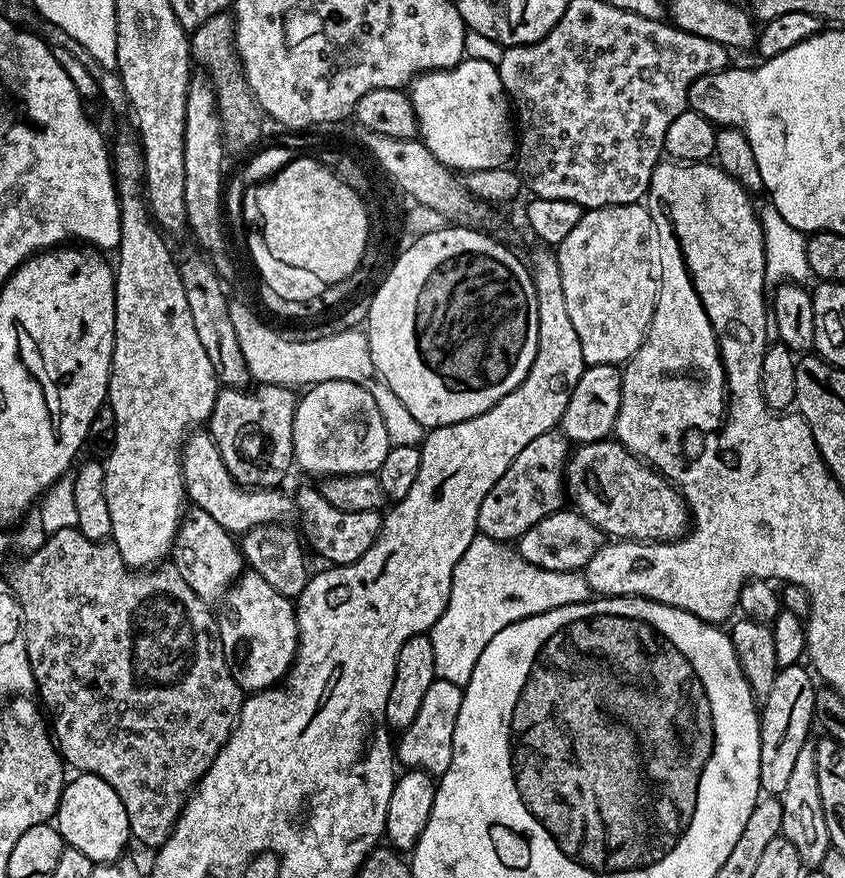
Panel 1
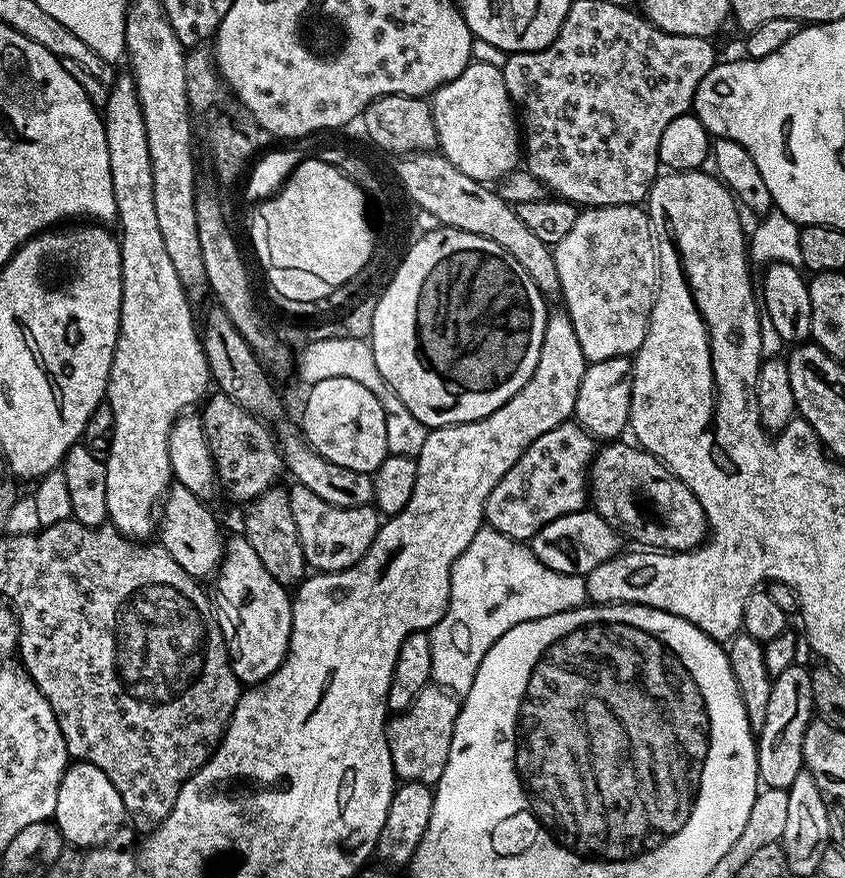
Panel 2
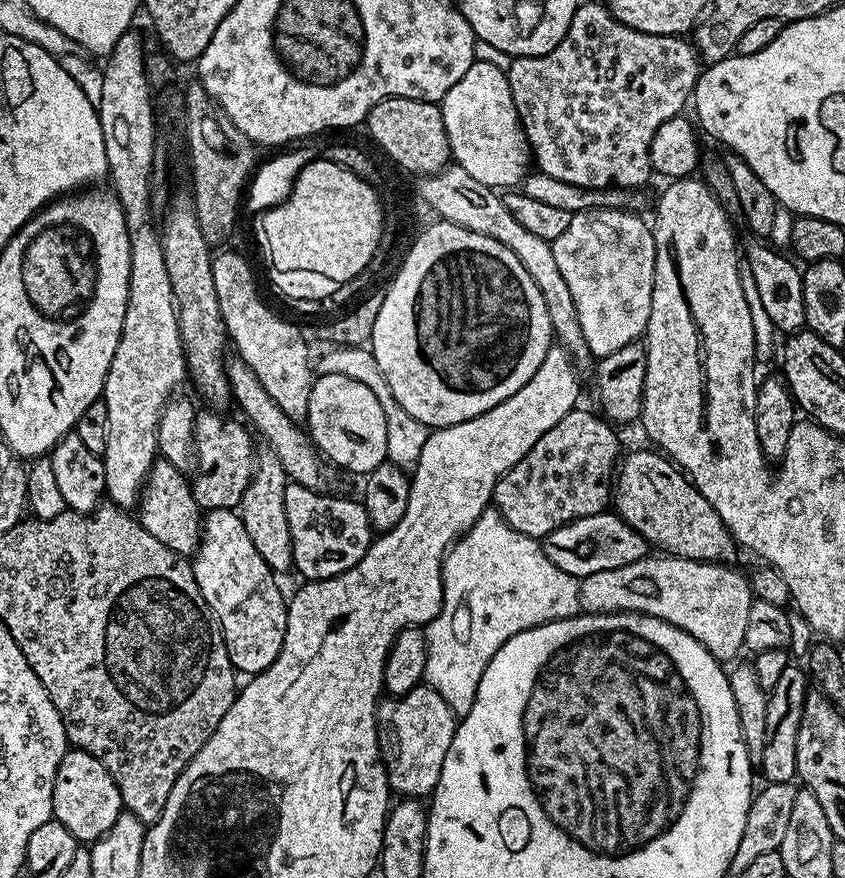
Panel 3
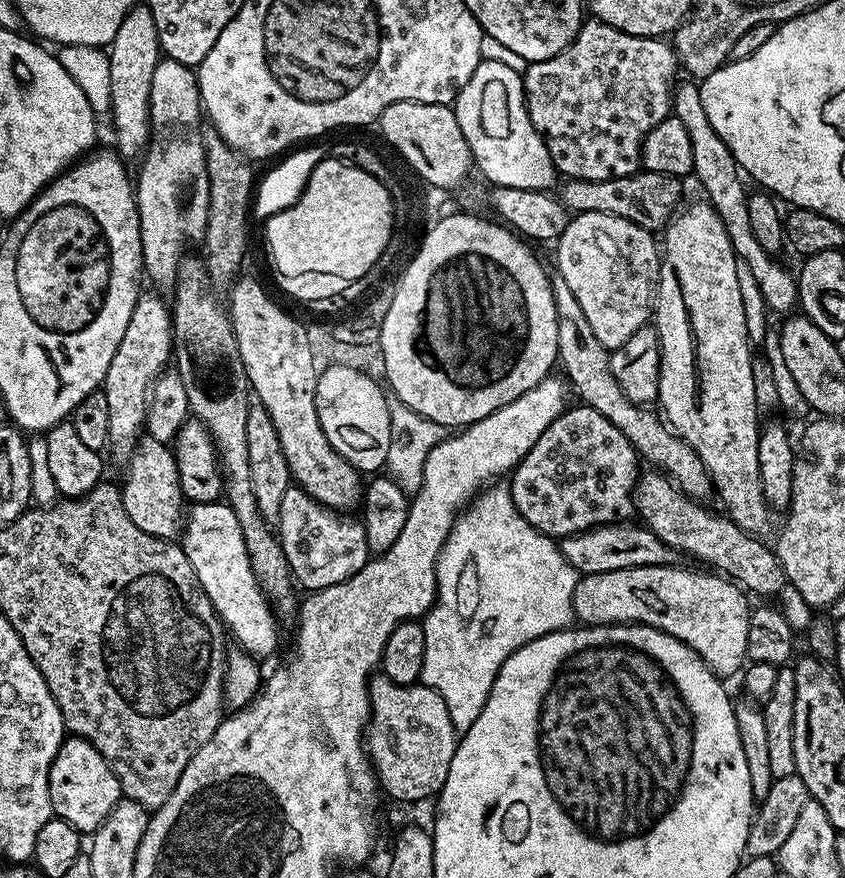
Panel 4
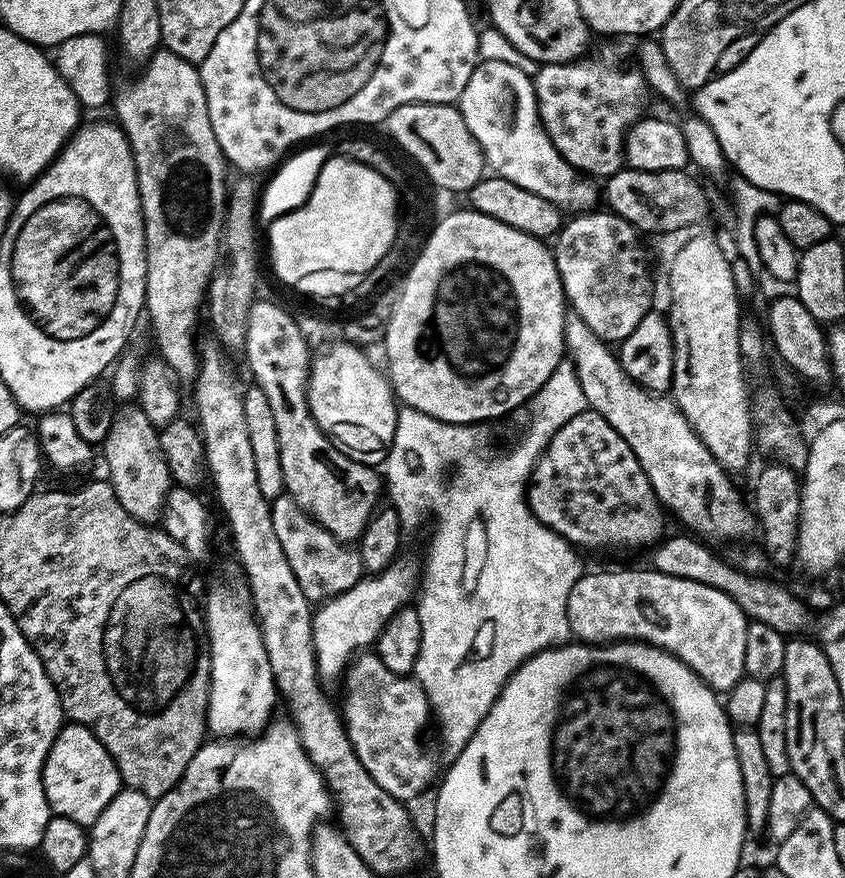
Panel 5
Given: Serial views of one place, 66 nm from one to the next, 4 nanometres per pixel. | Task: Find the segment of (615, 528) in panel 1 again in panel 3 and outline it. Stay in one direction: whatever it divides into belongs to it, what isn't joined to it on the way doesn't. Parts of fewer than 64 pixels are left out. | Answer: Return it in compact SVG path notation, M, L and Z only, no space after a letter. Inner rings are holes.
M636 450L621 459L613 483L612 504L624 521L649 542L651 547L683 560L706 561L708 563L730 562L738 551L738 546L722 522L721 516L700 491L692 485L687 475L668 457L659 451Z

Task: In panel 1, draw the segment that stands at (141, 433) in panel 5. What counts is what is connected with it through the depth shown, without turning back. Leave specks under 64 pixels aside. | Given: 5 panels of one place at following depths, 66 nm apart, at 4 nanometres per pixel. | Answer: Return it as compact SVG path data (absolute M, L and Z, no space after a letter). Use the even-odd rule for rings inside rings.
M196 508L196 517L185 518L180 521L180 528L176 531L176 542L172 546L171 559L176 559L176 571L210 606L215 605L215 600L223 601L227 597L229 588L235 584L236 579L245 571L244 554L240 551L237 537L222 526L206 510Z

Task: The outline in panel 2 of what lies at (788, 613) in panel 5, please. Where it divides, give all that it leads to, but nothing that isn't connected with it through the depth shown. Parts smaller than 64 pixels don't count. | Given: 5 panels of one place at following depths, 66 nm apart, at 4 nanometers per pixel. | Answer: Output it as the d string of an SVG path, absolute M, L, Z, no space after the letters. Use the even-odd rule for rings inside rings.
M585 510L554 518L554 522L546 522L546 526L542 526L542 530L532 536L530 547L542 566L550 566L550 570L558 570L558 574L583 578L590 574L590 570L602 566L602 562L621 555L620 541L620 532L606 518L595 510Z

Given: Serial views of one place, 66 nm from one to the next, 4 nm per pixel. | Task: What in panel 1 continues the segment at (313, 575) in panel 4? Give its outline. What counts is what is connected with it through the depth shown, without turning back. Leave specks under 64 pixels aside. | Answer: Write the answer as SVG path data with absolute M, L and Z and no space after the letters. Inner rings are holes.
M312 486L312 488L300 488L294 492L294 508L298 513L298 520L300 516L299 527L312 539L312 544L316 547L316 552L322 559L328 560L329 565L339 566L341 564L349 564L358 558L362 558L362 554L366 554L366 550L370 550L370 546L380 536L380 522L382 519L379 511L371 512L365 511L345 511L338 510L333 503L328 502L321 494L319 487Z

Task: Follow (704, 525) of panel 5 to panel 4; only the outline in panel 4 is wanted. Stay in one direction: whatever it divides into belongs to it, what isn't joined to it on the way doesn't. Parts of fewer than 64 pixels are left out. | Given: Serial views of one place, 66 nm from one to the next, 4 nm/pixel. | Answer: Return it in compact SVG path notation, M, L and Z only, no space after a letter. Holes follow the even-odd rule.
M556 274L551 277L551 281L554 310L558 318L558 364L561 369L564 367L563 375L571 391L573 388L583 403L598 410L598 414L610 418L610 422L614 422L614 426L618 426L618 430L626 434L628 441L636 447L637 453L643 459L645 456L653 469L668 476L685 495L699 502L707 501L707 496L711 497L714 489L706 466L702 466L702 458L698 458L695 450L681 436L677 436L655 411L652 413L651 407L631 404L626 394L622 394L610 370L609 349L604 348L598 338L594 338L594 329L586 319L578 298L574 298L570 286L566 286L566 278Z

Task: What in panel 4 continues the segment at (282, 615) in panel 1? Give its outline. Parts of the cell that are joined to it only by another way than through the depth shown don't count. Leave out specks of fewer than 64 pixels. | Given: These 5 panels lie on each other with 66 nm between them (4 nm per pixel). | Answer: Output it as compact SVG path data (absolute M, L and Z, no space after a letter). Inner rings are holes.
M226 502L191 505L182 524L182 547L186 558L190 558L190 566L194 566L194 574L202 590L210 598L212 608L216 611L221 625L230 633L231 639L233 636L240 643L237 645L250 656L263 658L270 655L280 642L280 632L276 629L278 617L272 611L268 596L254 574L250 554L246 550L246 538L242 538L242 526L238 526L238 518L235 517L232 507Z

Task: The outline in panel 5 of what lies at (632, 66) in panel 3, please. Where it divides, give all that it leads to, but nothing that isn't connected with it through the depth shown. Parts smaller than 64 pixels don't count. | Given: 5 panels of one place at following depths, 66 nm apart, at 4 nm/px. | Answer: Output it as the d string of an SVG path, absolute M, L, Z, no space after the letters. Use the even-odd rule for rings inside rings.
M604 48L593 60L588 59L571 60L568 64L541 64L534 73L532 85L536 91L540 123L558 154L589 178L607 178L625 167L624 139L637 120L645 115L644 103L650 97L650 89L644 75L635 67L624 68L619 54L612 48Z

